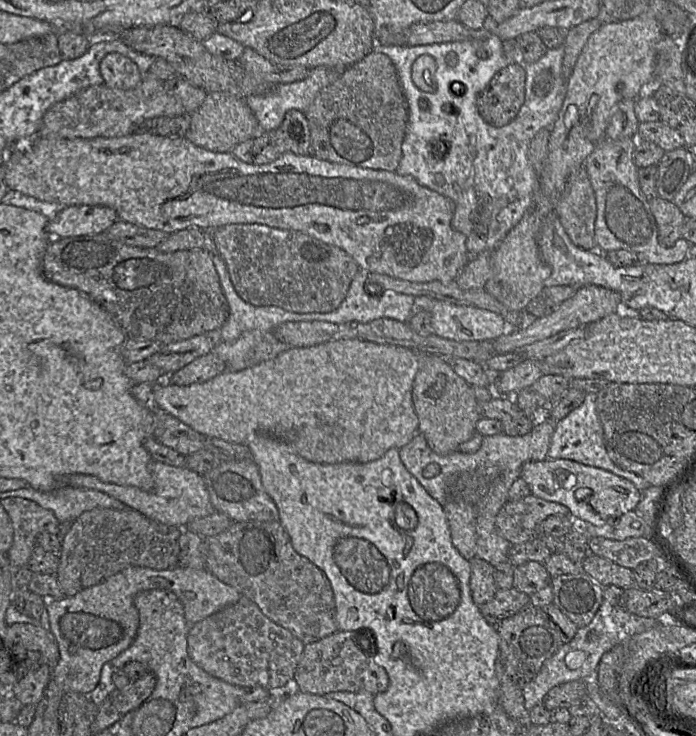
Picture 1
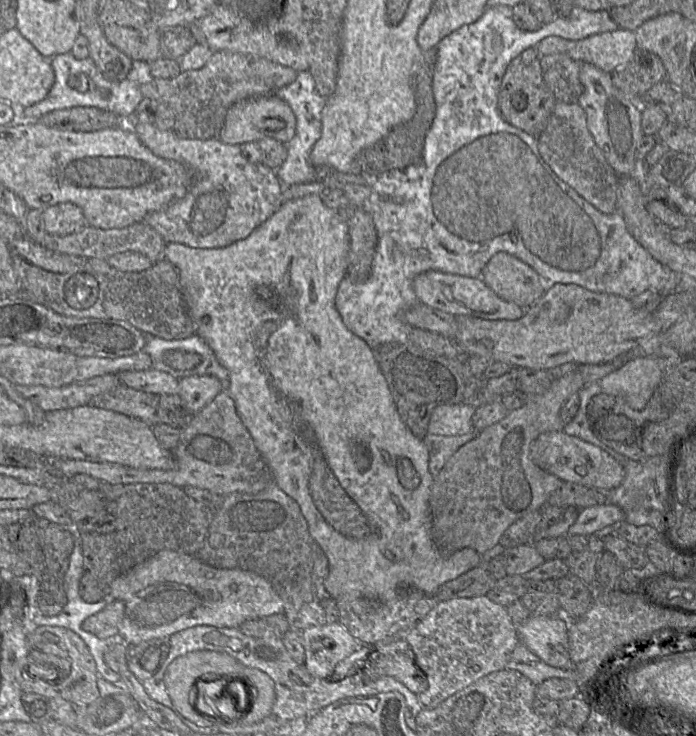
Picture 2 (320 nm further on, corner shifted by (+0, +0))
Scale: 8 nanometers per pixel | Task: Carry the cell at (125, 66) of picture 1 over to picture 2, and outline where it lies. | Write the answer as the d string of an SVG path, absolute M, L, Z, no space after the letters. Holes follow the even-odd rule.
M136 115L128 125L155 155L177 161L191 173L192 185L187 194L145 219L166 243L181 243L192 248L226 247L248 237L282 205L282 183L276 171L262 163L249 162L239 146L225 144L218 138L182 139L173 131L160 129Z

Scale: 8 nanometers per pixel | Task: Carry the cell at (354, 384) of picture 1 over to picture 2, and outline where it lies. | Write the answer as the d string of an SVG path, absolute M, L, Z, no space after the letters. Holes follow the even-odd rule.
M154 368L144 371L123 371L117 374L121 384L155 395L179 394L179 380Z

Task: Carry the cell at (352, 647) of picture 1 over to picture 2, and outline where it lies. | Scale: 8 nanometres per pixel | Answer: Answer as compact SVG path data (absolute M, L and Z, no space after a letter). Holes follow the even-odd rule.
M405 639L389 640L373 646L361 673L371 681L392 677L416 695L428 687L427 678L416 665L415 654Z

